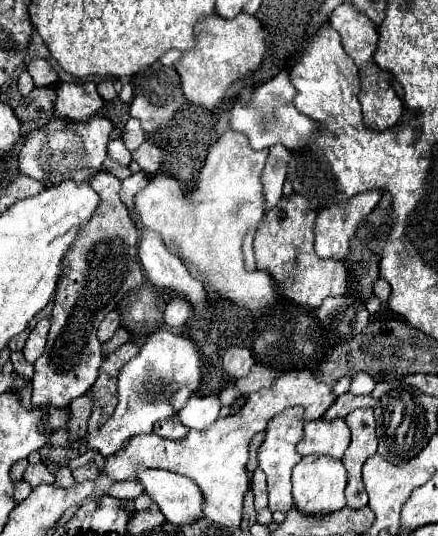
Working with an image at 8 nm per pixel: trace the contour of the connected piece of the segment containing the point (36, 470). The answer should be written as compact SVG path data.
M39 461L39 463L27 467L23 479L27 479L27 483L31 483L31 487L37 487L41 483L53 483L55 481L55 475L49 473L49 469L45 467L43 461Z

